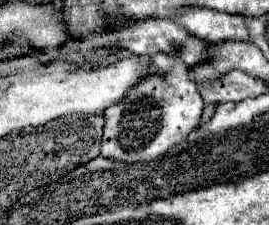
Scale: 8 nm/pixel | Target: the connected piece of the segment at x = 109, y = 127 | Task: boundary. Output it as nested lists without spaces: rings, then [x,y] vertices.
[[[152,55],[154,77],[146,77],[142,85],[134,85],[122,101],[104,109],[104,137],[102,155],[116,161],[148,161],[154,159],[174,145],[180,145],[186,135],[198,125],[204,109],[204,101],[190,77],[186,77],[186,65],[180,57]]]

